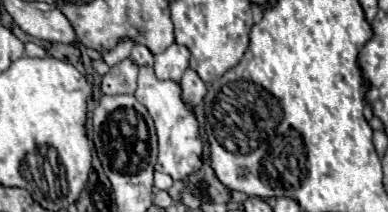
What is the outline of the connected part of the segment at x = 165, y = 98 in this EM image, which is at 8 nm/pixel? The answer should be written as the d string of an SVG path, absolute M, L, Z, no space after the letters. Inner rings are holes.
M148 65L140 67L138 75L138 89L136 99L148 109L150 117L156 125L158 135L158 163L156 171L168 173L172 179L184 179L200 169L200 155L202 155L202 139L198 131L198 123L192 111L186 109L186 105L180 99L180 85L174 81L160 81L154 75L154 69Z

